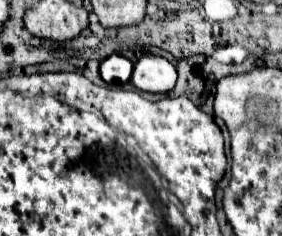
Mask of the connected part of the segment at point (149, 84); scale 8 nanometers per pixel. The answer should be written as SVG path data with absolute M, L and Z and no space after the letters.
M142 56L134 64L132 84L146 92L170 92L176 84L176 68L162 56Z

